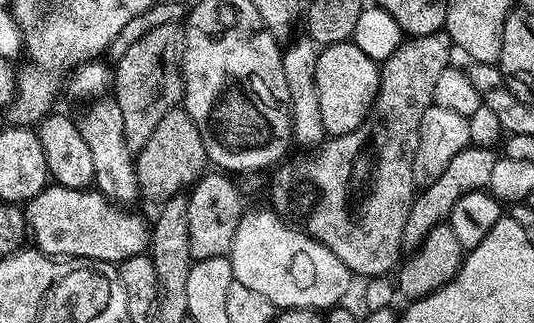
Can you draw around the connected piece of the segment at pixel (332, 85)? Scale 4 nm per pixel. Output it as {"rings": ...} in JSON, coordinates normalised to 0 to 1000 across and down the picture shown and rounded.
{"rings":[[[659,127],[620,133],[596,161],[592,189],[592,288],[599,300],[599,375],[612,421],[659,412],[693,359],[708,297],[712,207]]]}

